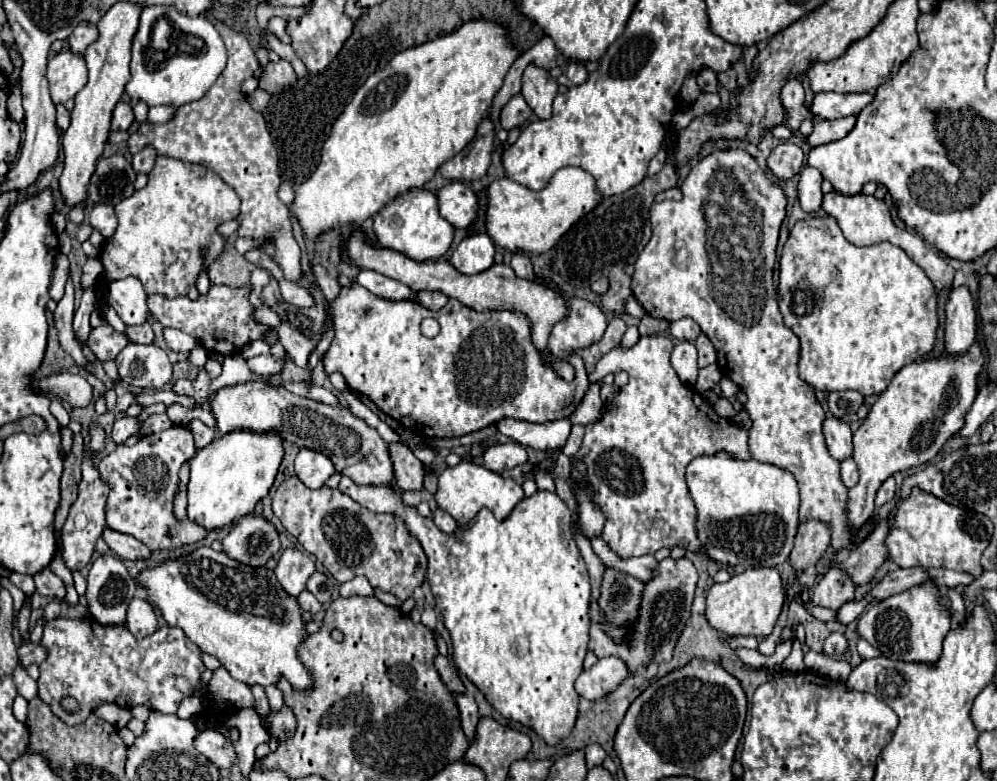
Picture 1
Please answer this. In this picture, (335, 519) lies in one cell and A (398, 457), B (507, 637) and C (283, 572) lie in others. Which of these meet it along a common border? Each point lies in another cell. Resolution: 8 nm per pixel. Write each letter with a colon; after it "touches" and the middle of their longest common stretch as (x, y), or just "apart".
A: apart
B: touches (394, 516)
C: touches (309, 554)

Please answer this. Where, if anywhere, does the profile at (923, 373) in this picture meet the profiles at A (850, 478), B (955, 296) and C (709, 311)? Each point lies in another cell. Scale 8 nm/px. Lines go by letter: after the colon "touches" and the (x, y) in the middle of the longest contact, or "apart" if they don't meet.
A: touches (857, 471)
B: touches (960, 353)
C: touches (847, 511)

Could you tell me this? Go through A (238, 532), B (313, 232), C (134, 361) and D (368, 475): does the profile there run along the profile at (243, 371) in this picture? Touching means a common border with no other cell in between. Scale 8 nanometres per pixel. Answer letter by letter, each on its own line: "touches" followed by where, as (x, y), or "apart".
A: apart
B: apart
C: apart
D: touches (235, 384)

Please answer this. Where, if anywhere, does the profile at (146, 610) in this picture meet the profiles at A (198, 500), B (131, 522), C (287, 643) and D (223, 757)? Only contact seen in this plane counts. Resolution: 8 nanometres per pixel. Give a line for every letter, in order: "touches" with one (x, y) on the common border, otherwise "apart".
A: apart
B: apart
C: touches (146, 599)
D: apart

